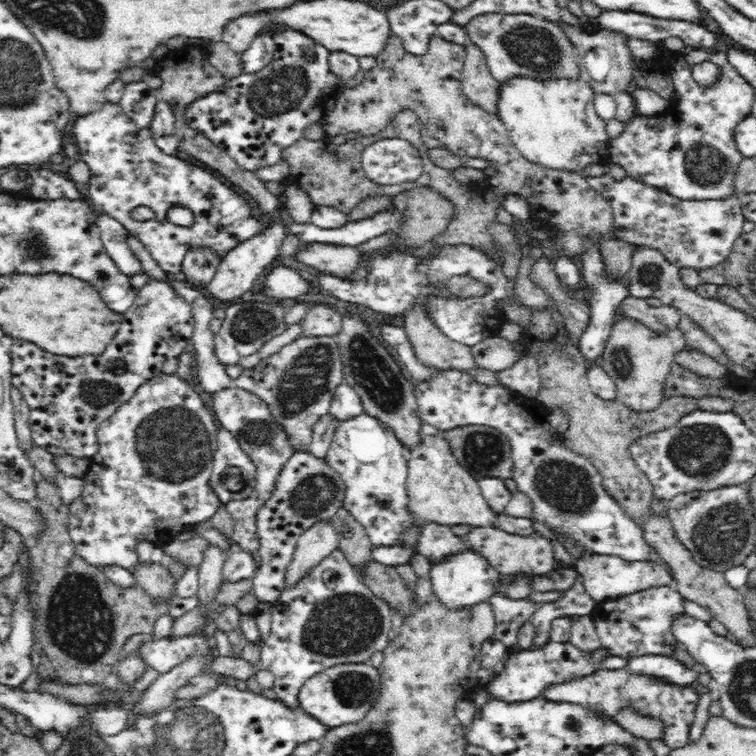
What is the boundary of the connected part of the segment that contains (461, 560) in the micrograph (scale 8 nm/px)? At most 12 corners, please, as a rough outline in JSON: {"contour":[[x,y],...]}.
{"contour":[[469,545],[434,563],[436,597],[448,607],[489,600],[517,581]]}

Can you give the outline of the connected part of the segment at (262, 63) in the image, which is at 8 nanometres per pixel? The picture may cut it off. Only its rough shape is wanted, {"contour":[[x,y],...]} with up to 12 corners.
{"contour":[[272,33],[240,53],[240,72],[259,73],[272,62]]}

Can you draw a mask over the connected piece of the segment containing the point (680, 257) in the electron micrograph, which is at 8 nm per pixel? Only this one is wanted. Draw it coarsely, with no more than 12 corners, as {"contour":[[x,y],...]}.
{"contour":[[630,175],[587,177],[635,248],[722,264],[743,232],[736,193],[690,201]]}

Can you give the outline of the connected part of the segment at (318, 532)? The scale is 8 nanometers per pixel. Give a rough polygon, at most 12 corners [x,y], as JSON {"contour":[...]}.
{"contour":[[330,519],[298,538],[287,584],[338,548]]}

